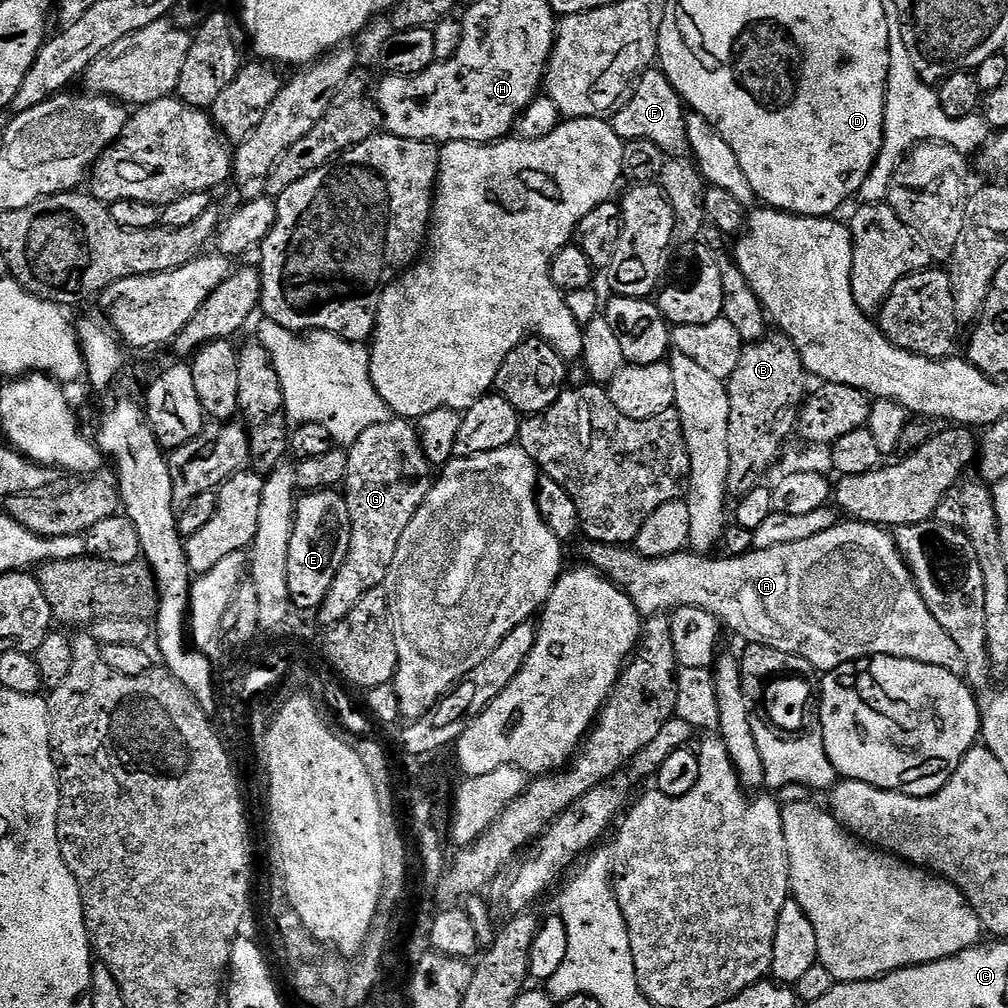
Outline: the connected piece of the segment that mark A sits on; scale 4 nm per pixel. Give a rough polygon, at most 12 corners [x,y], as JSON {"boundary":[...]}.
{"boundary":[[849,519],[711,560],[585,543],[641,617],[701,608],[817,673],[963,677],[895,535]]}

